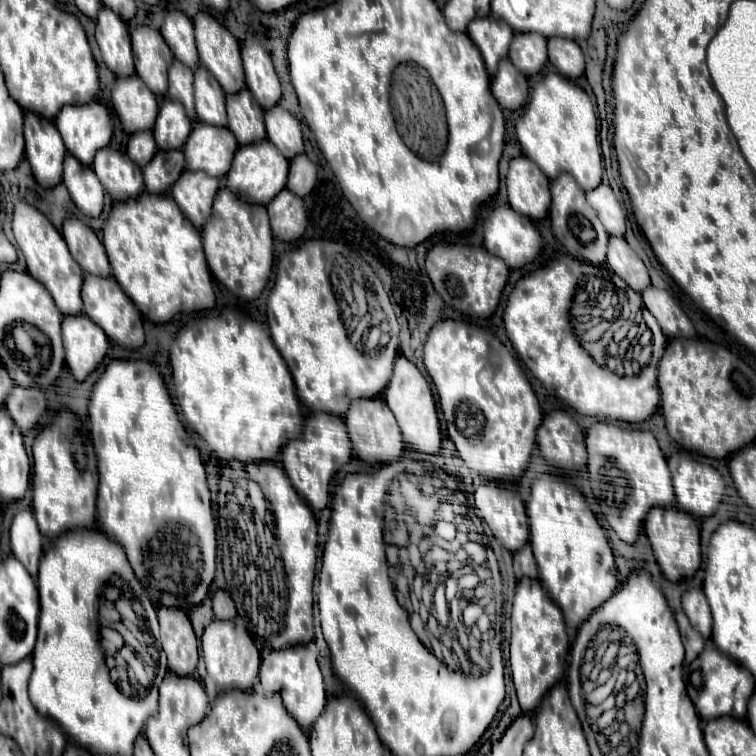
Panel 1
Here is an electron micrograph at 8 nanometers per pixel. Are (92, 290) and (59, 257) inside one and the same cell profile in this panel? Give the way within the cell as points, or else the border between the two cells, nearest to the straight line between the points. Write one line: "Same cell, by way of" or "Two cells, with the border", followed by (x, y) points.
Two cells, with the border (83, 312), (84, 303), (83, 298), (81, 297), (81, 291), (85, 273)

